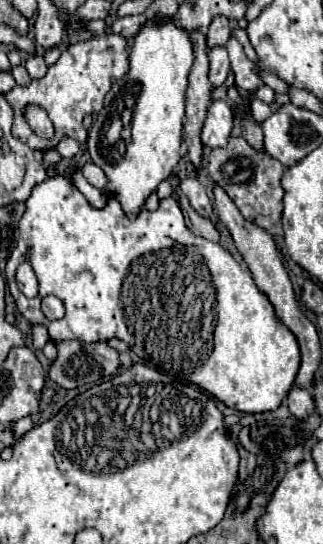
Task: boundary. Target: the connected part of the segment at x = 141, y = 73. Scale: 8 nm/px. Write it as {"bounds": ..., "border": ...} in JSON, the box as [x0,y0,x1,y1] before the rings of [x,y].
{"bounds":[89,16,193,218],"border":[[[169,16],[161,20],[147,20],[139,26],[139,32],[131,44],[131,68],[129,72],[115,82],[115,86],[107,92],[101,112],[97,120],[89,128],[89,156],[101,166],[109,178],[105,188],[107,194],[115,194],[119,202],[123,202],[123,210],[131,214],[131,218],[141,210],[145,198],[155,192],[161,180],[167,180],[175,166],[181,160],[181,140],[183,140],[183,120],[185,120],[185,94],[189,88],[189,70],[193,66],[193,40],[191,34],[171,22]]]}

